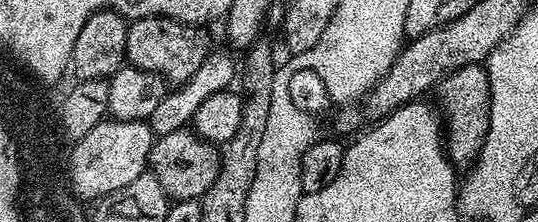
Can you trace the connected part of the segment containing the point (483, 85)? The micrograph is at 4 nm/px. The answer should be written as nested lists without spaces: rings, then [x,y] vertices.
[[[475,64],[456,68],[437,83],[437,94],[442,101],[440,114],[444,119],[446,152],[451,162],[459,167],[469,167],[477,158],[482,145],[486,143],[486,133],[490,123],[490,81],[486,75],[485,65]]]

